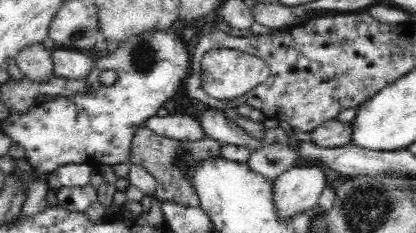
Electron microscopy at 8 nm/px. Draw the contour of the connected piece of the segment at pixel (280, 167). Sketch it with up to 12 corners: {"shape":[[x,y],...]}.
{"shape":[[287,144],[263,145],[249,154],[249,169],[274,182],[298,163]]}

